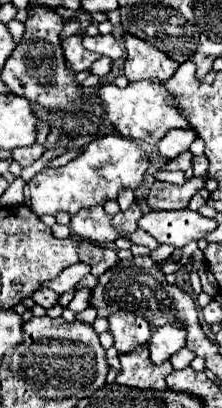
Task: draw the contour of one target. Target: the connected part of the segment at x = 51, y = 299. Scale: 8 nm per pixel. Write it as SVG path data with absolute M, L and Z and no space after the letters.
M41 288L41 290L37 290L31 298L35 300L35 304L39 304L39 306L43 306L43 308L51 308L51 306L57 304L59 294L55 294L51 288Z

